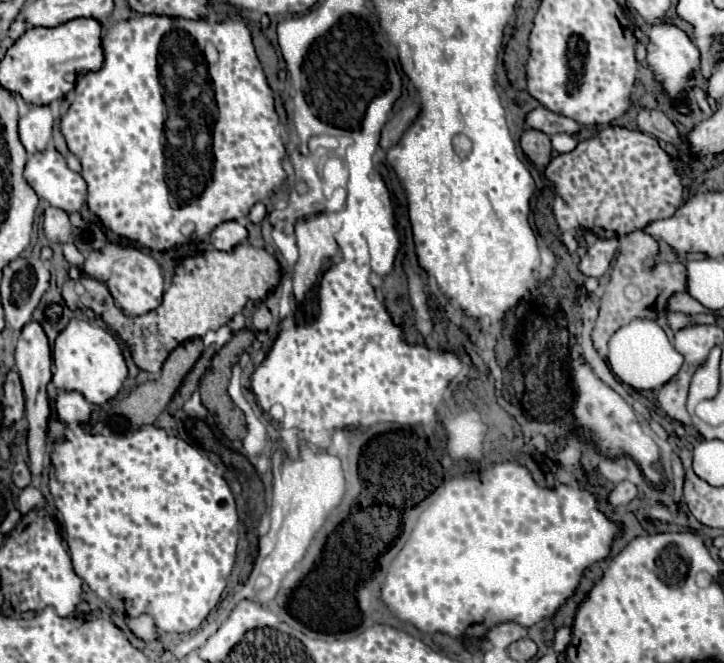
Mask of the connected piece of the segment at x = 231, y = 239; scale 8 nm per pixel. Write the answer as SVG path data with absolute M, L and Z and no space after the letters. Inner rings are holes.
M224 222L222 226L218 226L212 236L210 236L210 242L216 250L232 250L236 248L238 244L242 244L246 240L248 232L242 224L238 222Z

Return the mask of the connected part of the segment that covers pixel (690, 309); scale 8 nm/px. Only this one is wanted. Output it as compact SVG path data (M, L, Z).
M678 292L668 302L670 312L684 312L684 314L704 314L708 312L700 302L696 302L688 292Z

